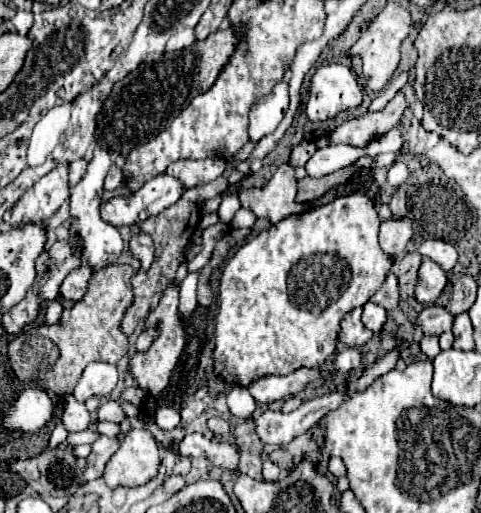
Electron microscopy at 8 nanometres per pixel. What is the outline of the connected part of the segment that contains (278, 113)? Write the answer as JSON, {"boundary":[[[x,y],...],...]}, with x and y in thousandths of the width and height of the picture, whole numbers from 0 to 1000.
{"boundary":[[[586,156],[565,172],[561,183],[536,191],[532,203],[524,207],[516,246],[520,273],[536,281],[536,273],[565,261],[586,238],[595,211],[599,211],[599,164]]]}

